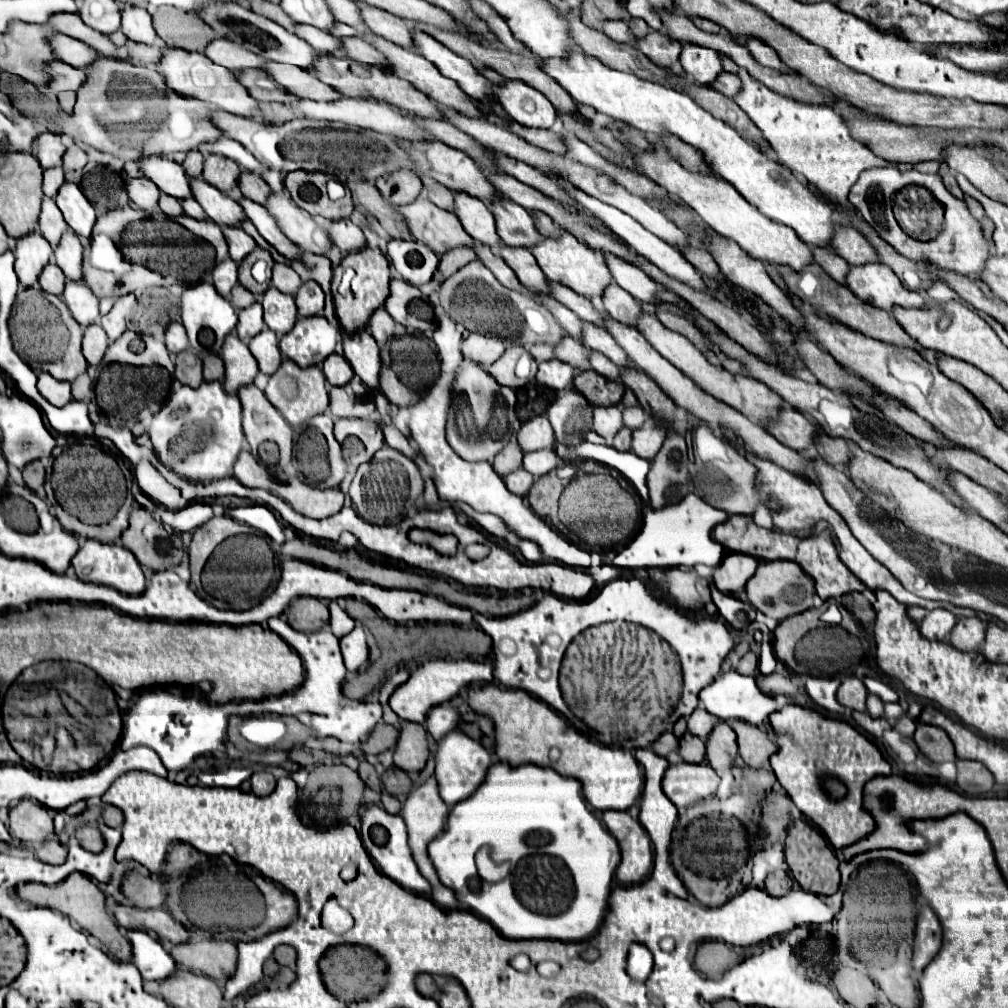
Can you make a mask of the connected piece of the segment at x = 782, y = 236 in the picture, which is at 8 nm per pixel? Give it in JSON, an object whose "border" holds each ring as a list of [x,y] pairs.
{"border":[[[656,146],[654,154],[648,154],[648,152],[638,154],[638,166],[640,166],[642,174],[646,174],[650,180],[654,180],[662,188],[666,188],[670,192],[670,196],[676,196],[682,202],[686,202],[688,206],[692,206],[700,214],[700,218],[706,220],[706,224],[712,230],[734,240],[752,258],[762,260],[762,262],[772,262],[772,264],[788,264],[796,272],[800,272],[802,266],[814,262],[812,252],[808,252],[808,246],[798,240],[798,236],[796,236],[796,232],[792,232],[792,228],[786,228],[784,224],[776,224],[774,220],[768,220],[768,216],[760,214],[760,210],[756,210],[752,204],[748,204],[740,196],[740,192],[736,192],[736,188],[732,188],[732,184],[728,184],[726,180],[684,170],[660,146]]]}

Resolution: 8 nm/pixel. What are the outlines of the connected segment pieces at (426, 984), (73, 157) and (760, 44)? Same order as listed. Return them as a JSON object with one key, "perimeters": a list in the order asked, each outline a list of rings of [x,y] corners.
{"perimeters":[[[[418,974],[418,978],[416,978],[416,988],[418,988],[420,994],[432,996],[432,994],[436,992],[436,982],[434,982],[434,978],[432,978],[430,974]]],[[[72,144],[66,152],[64,152],[64,168],[66,170],[82,170],[86,166],[86,152]]],[[[752,36],[752,38],[748,38],[746,48],[752,54],[752,58],[756,58],[758,64],[762,64],[766,68],[772,68],[772,70],[782,68],[782,60],[780,60],[778,52],[774,48],[770,48],[768,44],[764,44],[764,40],[754,40],[754,36]]]]}

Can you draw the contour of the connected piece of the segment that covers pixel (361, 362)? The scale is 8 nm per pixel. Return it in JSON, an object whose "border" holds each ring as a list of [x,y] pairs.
{"border":[[[360,332],[356,340],[348,340],[342,336],[344,356],[348,358],[354,372],[362,378],[362,382],[370,388],[378,388],[378,374],[380,374],[380,354],[378,344],[368,332]]]}

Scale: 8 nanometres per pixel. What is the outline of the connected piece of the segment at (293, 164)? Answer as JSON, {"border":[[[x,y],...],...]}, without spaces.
{"border":[[[214,112],[212,120],[224,132],[224,136],[238,140],[254,158],[266,164],[272,170],[280,172],[294,172],[294,170],[318,170],[334,174],[340,182],[348,178],[364,178],[374,182],[382,174],[390,174],[398,168],[412,168],[410,158],[398,148],[398,144],[384,134],[346,126],[340,122],[326,122],[322,120],[290,120],[284,124],[262,124],[252,118],[228,114],[228,112]]]}

